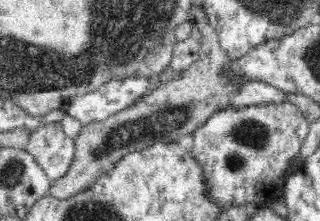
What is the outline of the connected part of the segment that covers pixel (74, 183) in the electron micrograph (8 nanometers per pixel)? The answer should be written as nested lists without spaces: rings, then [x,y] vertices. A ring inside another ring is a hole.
[[[221,49],[221,54],[201,52],[201,57],[198,61],[190,69],[180,73],[181,77],[178,80],[169,81],[167,84],[158,84],[158,87],[149,97],[138,101],[133,107],[125,108],[125,110],[107,117],[102,122],[95,122],[83,127],[79,135],[74,139],[74,155],[71,166],[61,178],[51,182],[49,195],[59,202],[72,200],[75,196],[93,186],[99,176],[111,170],[116,162],[127,153],[143,150],[144,147],[157,141],[179,143],[182,138],[191,136],[197,128],[207,122],[207,117],[213,111],[231,104],[233,95],[241,90],[242,86],[235,85],[232,81],[229,81],[229,84],[224,86],[217,80],[220,68],[224,66],[225,61],[223,49]]]

